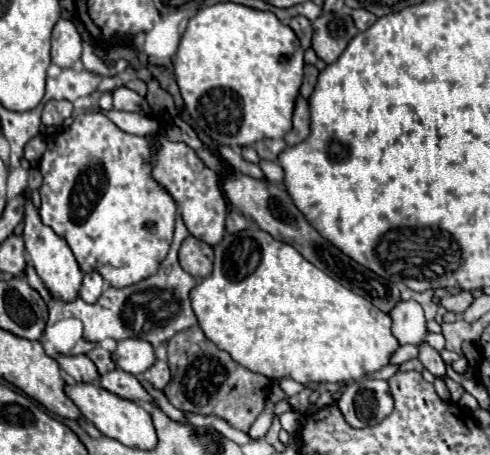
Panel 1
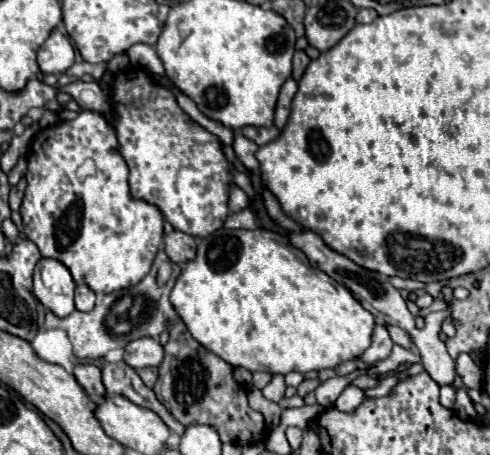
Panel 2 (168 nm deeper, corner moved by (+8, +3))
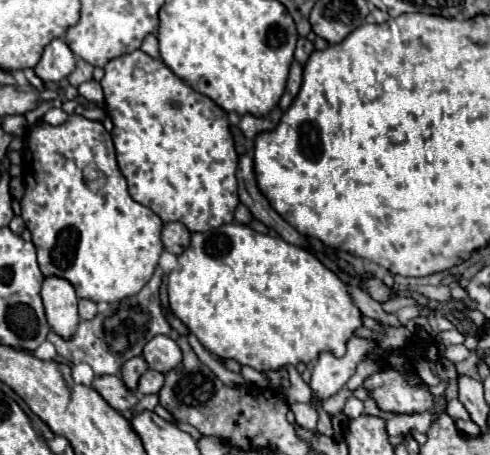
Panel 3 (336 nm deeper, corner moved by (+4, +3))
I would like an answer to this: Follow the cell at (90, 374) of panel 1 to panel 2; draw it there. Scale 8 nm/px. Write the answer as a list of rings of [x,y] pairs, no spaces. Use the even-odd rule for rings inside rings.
[[[78,364],[74,366],[74,376],[78,380],[78,384],[88,392],[88,396],[96,402],[104,400],[108,394],[106,394],[106,388],[102,384],[102,374],[100,374],[100,368],[94,366],[94,364]]]

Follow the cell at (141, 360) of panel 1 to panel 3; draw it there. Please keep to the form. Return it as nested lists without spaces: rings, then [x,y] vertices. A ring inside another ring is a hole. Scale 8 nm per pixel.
[[[154,336],[142,350],[142,358],[148,362],[152,370],[162,374],[170,372],[182,362],[182,352],[178,344],[168,336]]]

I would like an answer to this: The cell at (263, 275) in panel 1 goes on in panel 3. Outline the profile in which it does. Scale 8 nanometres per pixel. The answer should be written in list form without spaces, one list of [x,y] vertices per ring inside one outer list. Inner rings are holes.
[[[232,222],[232,224],[224,224],[216,230],[210,232],[202,232],[202,234],[192,234],[192,244],[186,252],[182,252],[178,256],[178,270],[172,270],[168,276],[168,300],[170,300],[170,308],[172,312],[190,328],[190,332],[200,340],[200,344],[214,356],[218,358],[226,358],[226,360],[236,360],[242,366],[250,366],[254,370],[260,372],[268,372],[268,370],[278,370],[284,366],[296,366],[298,362],[310,364],[316,360],[316,356],[320,356],[322,352],[332,352],[334,356],[344,356],[346,352],[346,342],[354,336],[354,332],[362,326],[362,312],[358,310],[358,306],[354,304],[346,284],[332,272],[328,270],[314,254],[310,254],[306,248],[288,244],[286,240],[282,240],[280,236],[268,236],[268,234],[260,234],[256,230],[252,230],[250,226]]]

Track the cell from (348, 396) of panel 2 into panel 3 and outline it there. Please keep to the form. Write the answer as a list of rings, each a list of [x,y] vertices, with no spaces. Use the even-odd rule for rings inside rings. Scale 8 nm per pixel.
[[[348,398],[346,406],[344,406],[344,414],[348,418],[358,418],[364,412],[364,404],[358,398]]]

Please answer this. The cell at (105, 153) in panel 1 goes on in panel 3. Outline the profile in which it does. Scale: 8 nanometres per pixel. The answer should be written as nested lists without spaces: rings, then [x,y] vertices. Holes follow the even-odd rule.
[[[72,114],[62,126],[50,126],[46,122],[32,126],[24,148],[24,180],[26,194],[20,200],[22,220],[32,234],[44,276],[66,278],[76,288],[78,298],[94,302],[118,302],[140,292],[140,288],[152,278],[164,250],[160,238],[164,224],[160,216],[132,200],[128,194],[128,184],[116,164],[112,136],[102,122]]]

